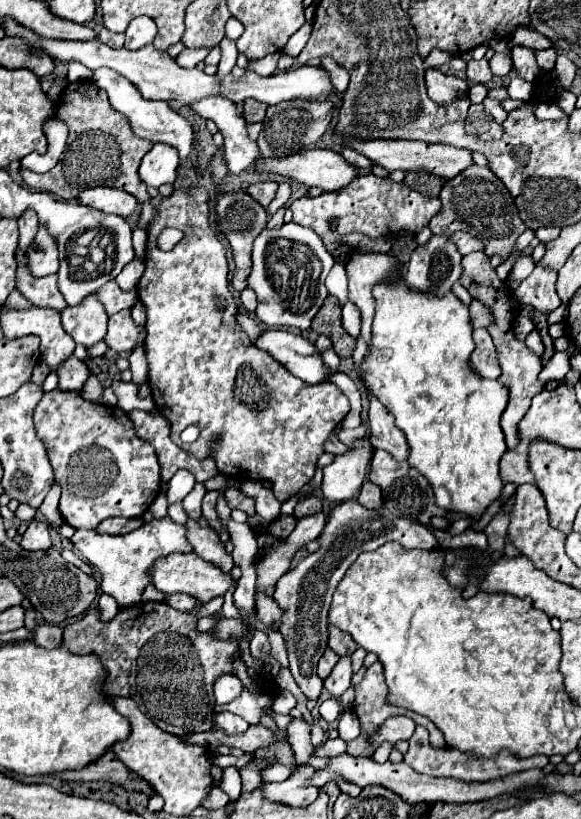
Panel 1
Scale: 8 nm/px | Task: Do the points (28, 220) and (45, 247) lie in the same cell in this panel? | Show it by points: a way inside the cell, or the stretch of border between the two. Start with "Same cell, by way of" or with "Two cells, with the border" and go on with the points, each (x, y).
Two cells, with the border (26, 253), (28, 250), (30, 250), (31, 245), (35, 242), (35, 237), (37, 236), (40, 225)

